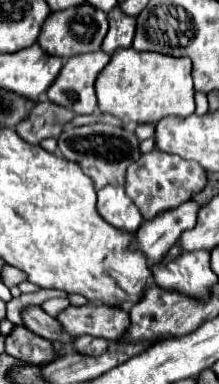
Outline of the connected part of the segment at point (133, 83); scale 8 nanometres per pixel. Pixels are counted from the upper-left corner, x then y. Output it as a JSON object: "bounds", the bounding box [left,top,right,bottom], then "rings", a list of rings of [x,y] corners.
{"bounds":[95,47,195,125],"rings":[[[131,47],[119,49],[117,53],[113,53],[109,65],[99,73],[95,89],[99,99],[99,111],[117,117],[123,125],[155,125],[163,117],[189,117],[195,111],[191,61],[187,57],[179,59],[161,53],[139,53]]]}

